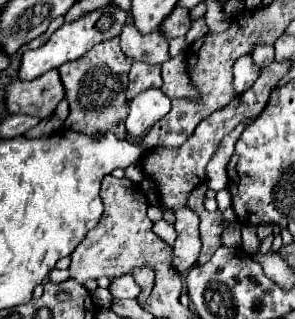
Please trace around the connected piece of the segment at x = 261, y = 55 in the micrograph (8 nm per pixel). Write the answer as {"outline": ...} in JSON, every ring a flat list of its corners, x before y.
{"outline":[[256,44,254,52,252,52,252,58,254,58,254,64,260,66,260,68,266,68,274,62,274,46,270,44]]}

